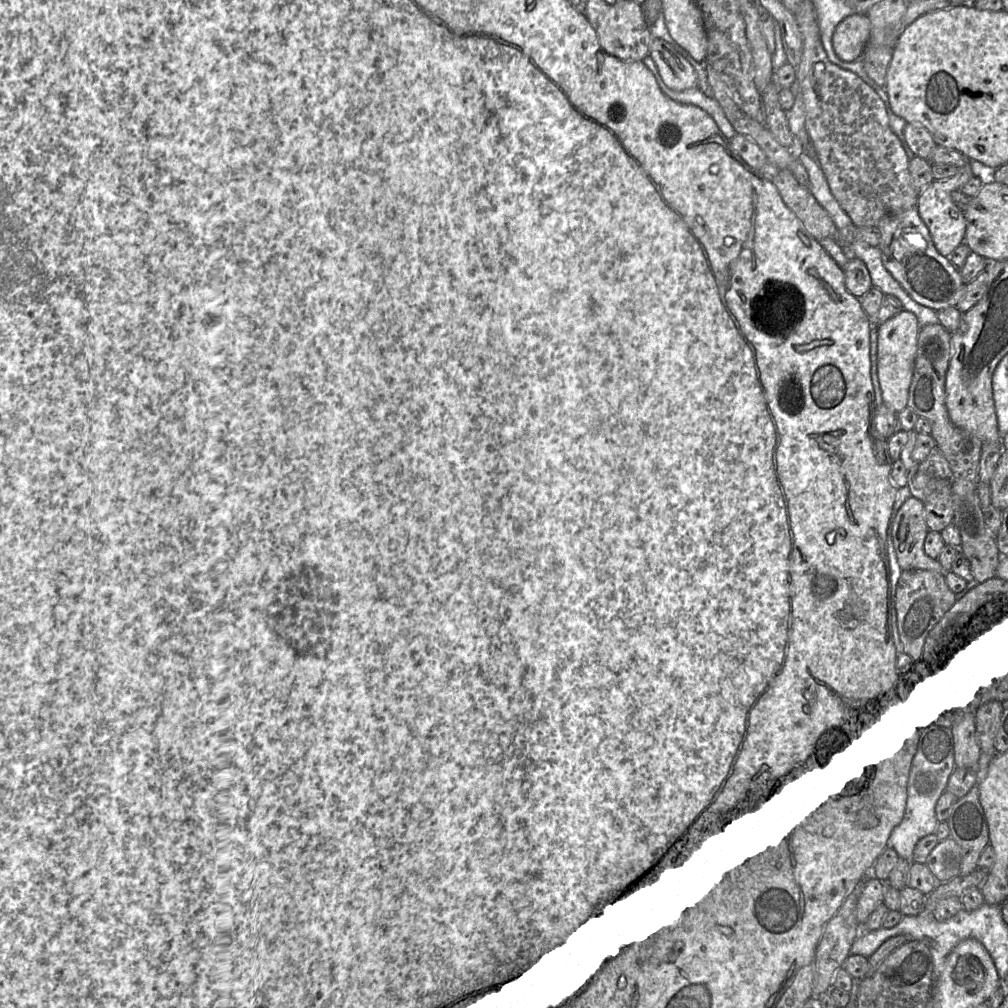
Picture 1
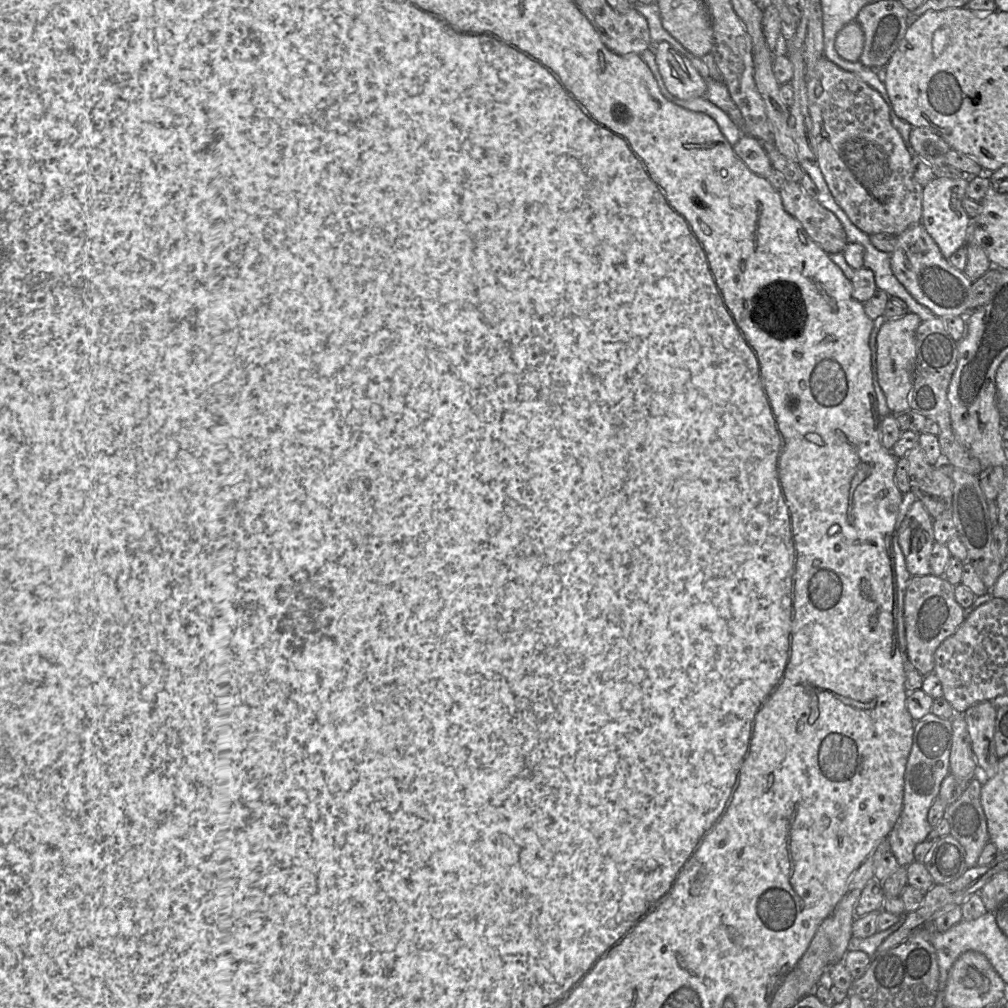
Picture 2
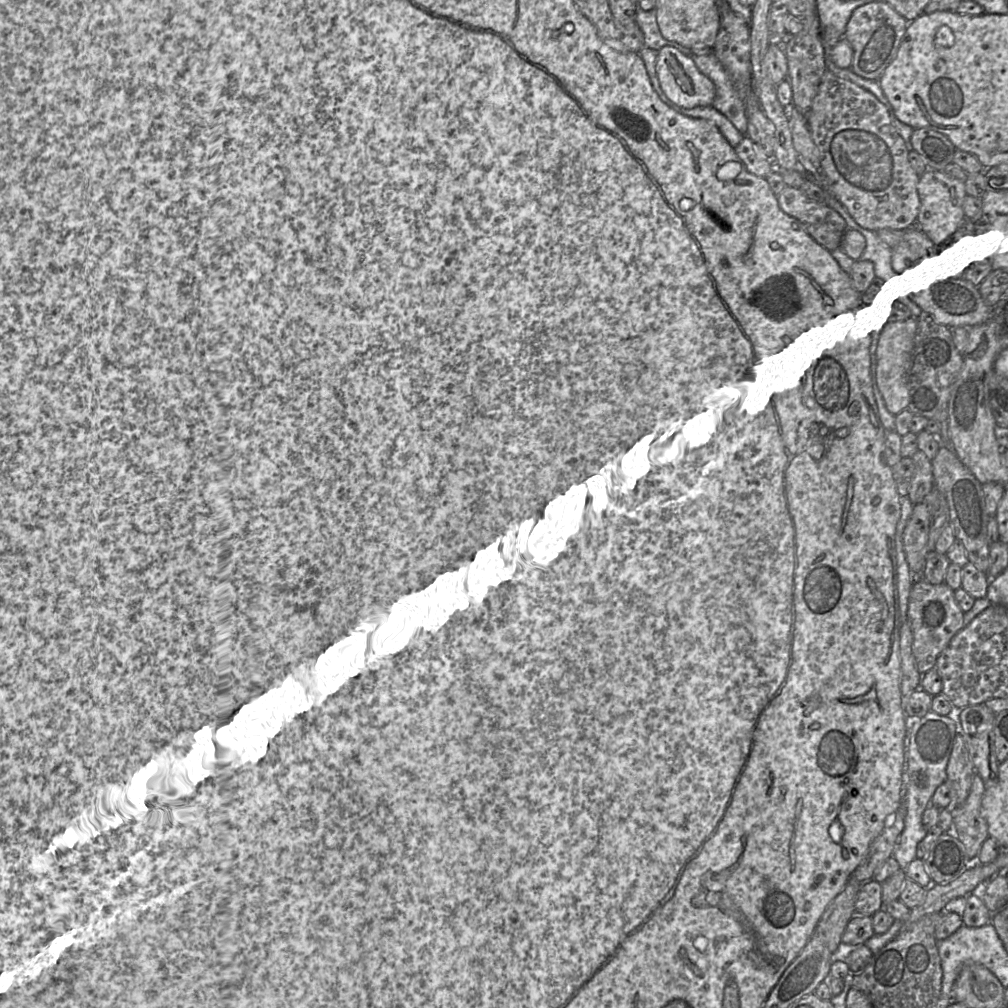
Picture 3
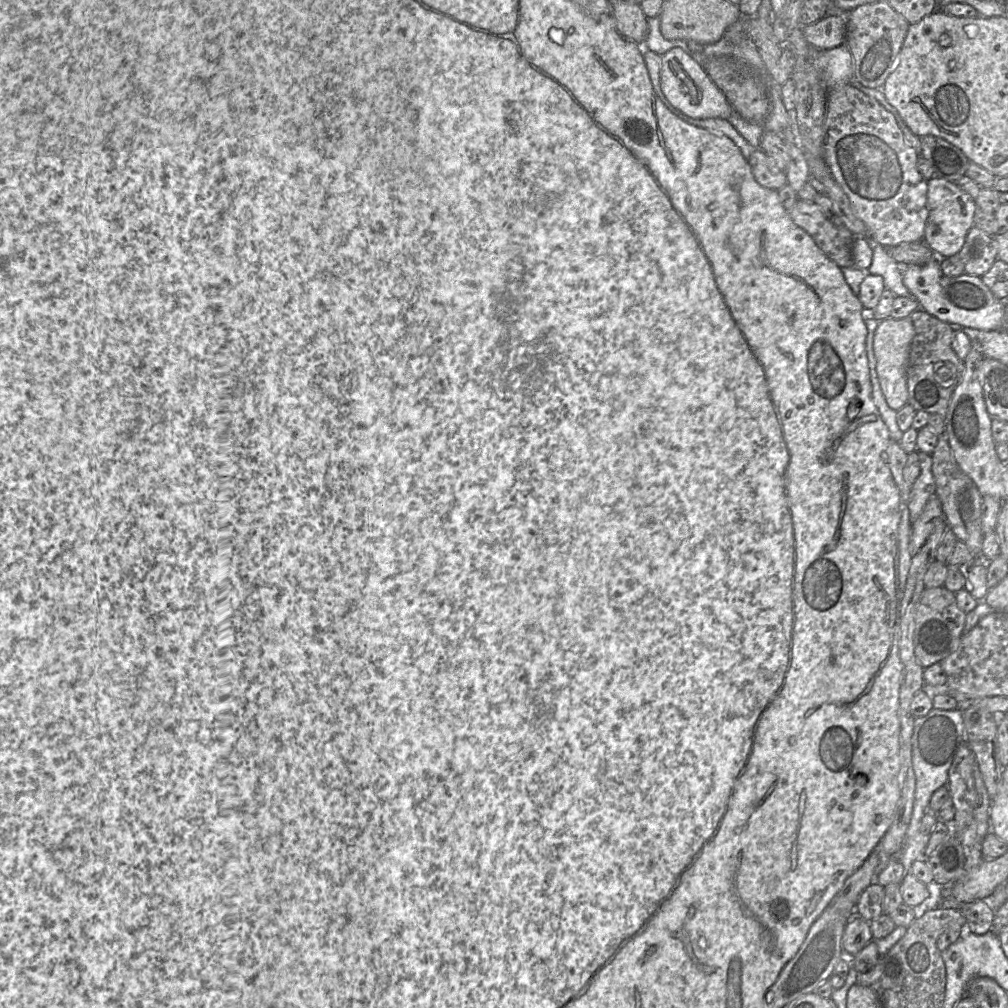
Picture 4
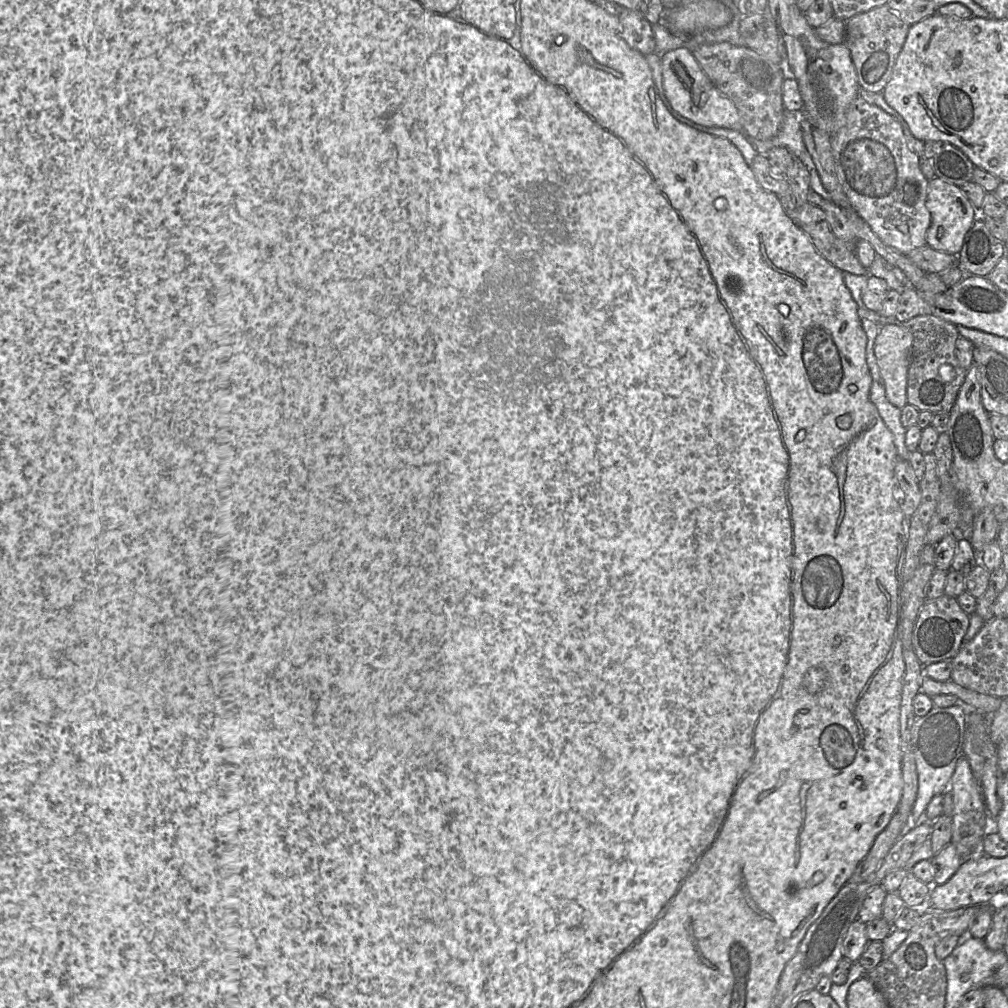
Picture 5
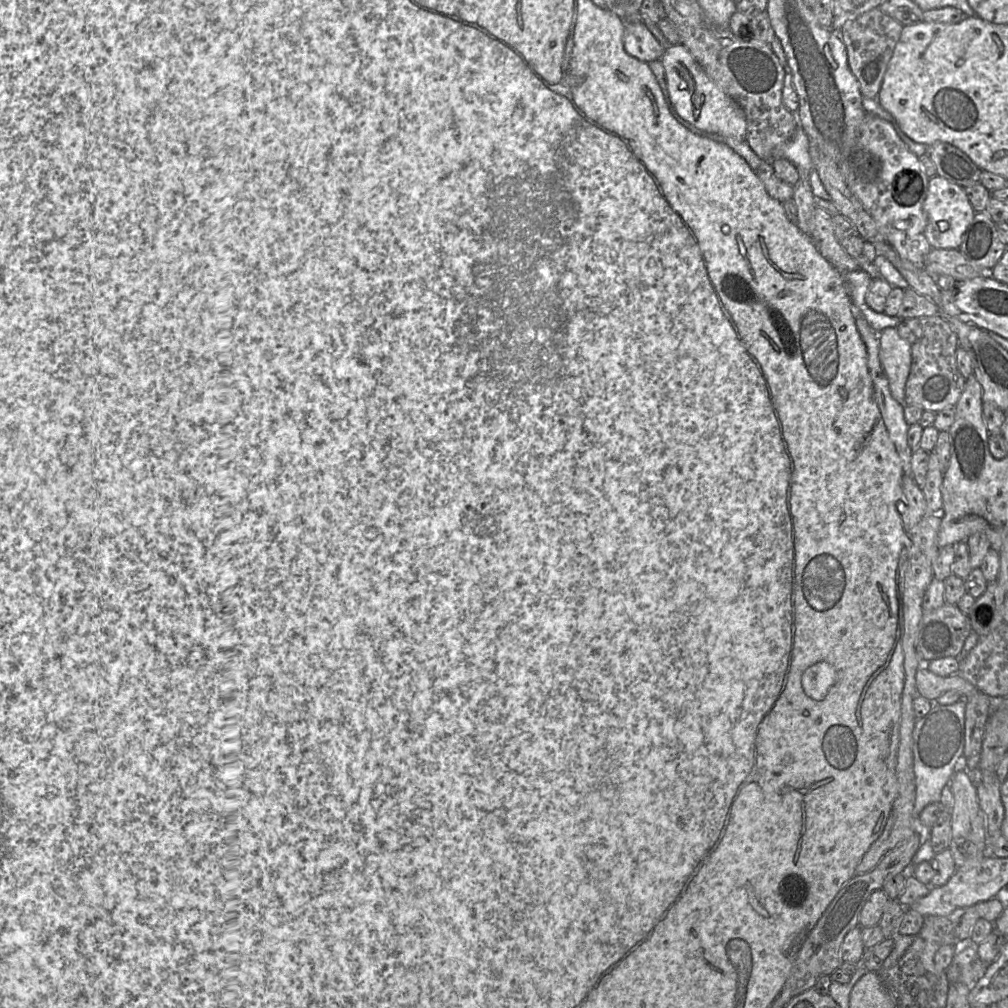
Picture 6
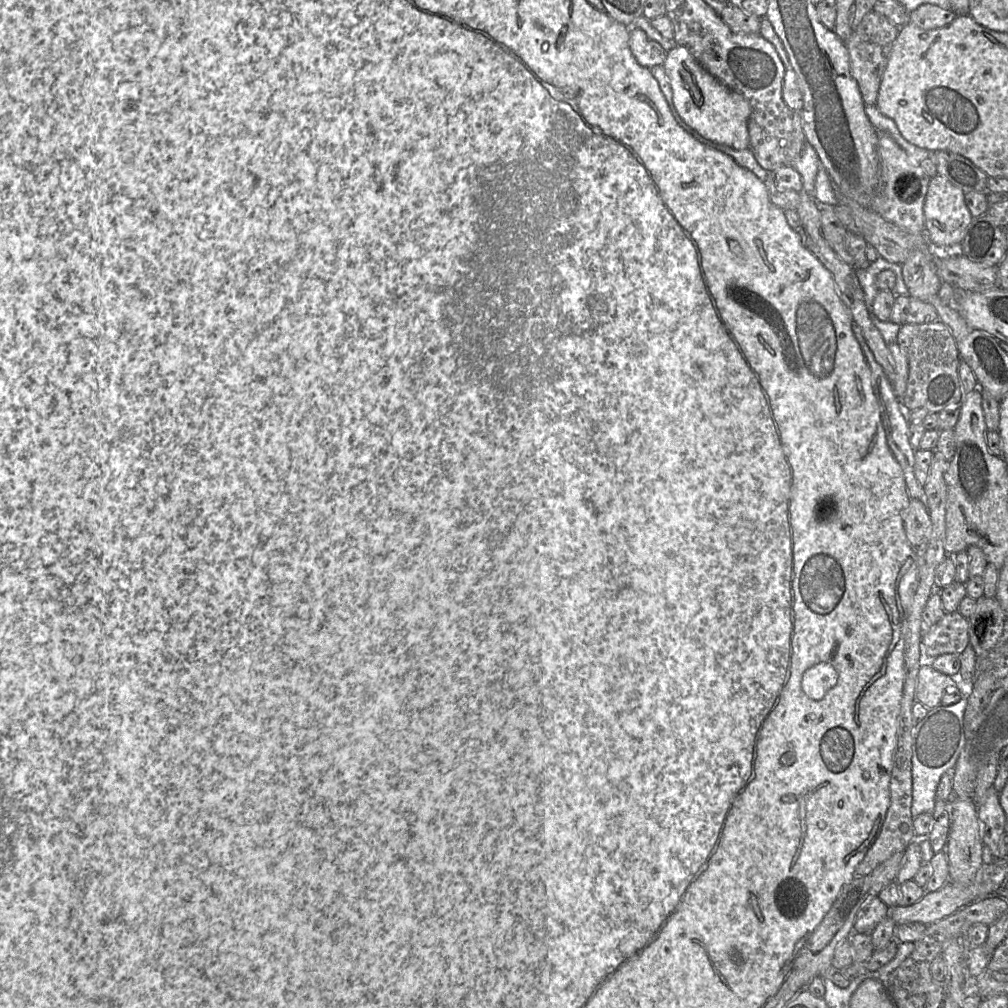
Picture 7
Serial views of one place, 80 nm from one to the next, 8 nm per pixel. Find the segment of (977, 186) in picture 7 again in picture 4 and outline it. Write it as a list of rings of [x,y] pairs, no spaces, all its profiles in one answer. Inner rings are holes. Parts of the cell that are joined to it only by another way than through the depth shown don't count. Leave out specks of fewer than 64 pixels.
[[[933,135],[921,136],[920,142],[920,156],[929,162],[934,178],[956,182],[966,175],[970,161],[958,147]]]

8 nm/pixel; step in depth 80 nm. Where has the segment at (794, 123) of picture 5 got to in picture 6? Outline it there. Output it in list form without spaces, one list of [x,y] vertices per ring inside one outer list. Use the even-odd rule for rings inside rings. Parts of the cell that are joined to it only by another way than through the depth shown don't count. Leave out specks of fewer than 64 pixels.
[[[798,125],[792,139],[773,151],[773,158],[787,159],[797,168],[800,178],[809,178],[814,170],[809,148],[809,138],[803,128]]]

